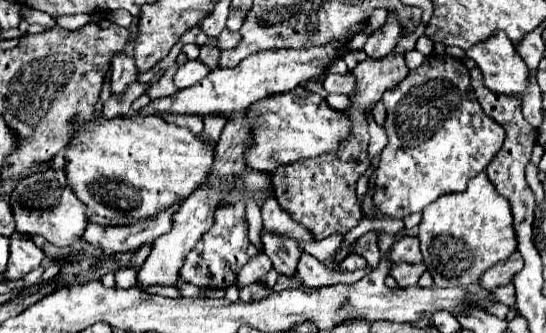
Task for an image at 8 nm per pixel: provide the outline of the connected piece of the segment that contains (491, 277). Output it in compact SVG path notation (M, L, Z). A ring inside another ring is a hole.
M514 252L506 262L502 264L496 264L494 268L490 268L482 280L480 280L480 286L488 292L494 292L498 286L504 286L504 284L510 284L514 274L518 274L518 270L522 270L524 262L522 262L522 256L518 252Z

